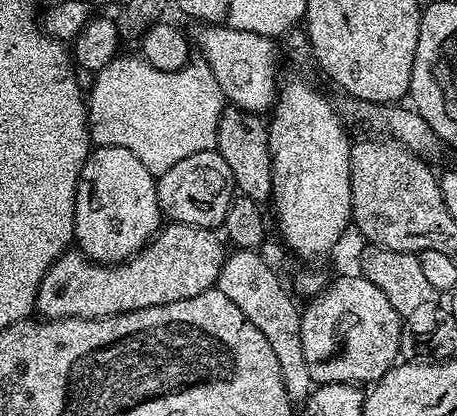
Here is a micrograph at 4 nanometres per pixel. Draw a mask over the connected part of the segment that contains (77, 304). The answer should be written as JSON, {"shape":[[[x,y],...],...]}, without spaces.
{"shape":[[[170,223],[159,229],[153,240],[127,261],[95,263],[80,251],[61,253],[40,283],[34,300],[35,310],[43,318],[55,321],[61,317],[111,317],[117,313],[131,313],[144,307],[192,299],[192,295],[200,295],[205,289],[217,286],[218,276],[228,256],[228,249],[222,246],[223,238],[218,238],[218,235],[212,229]]]}

